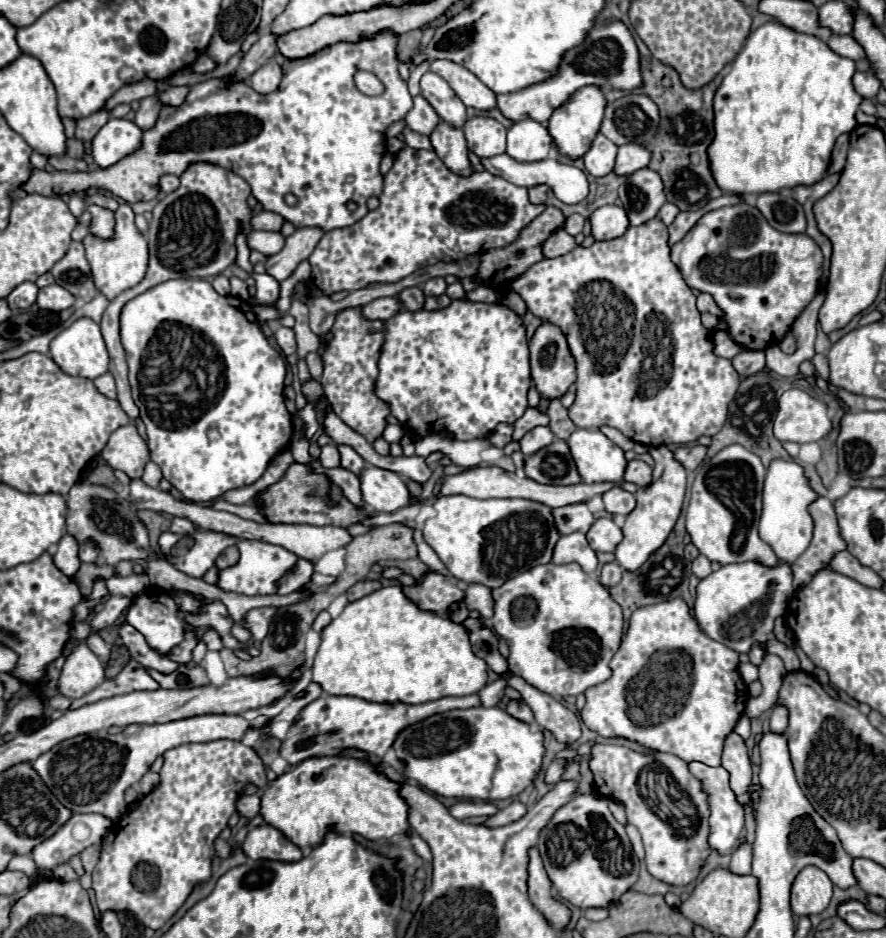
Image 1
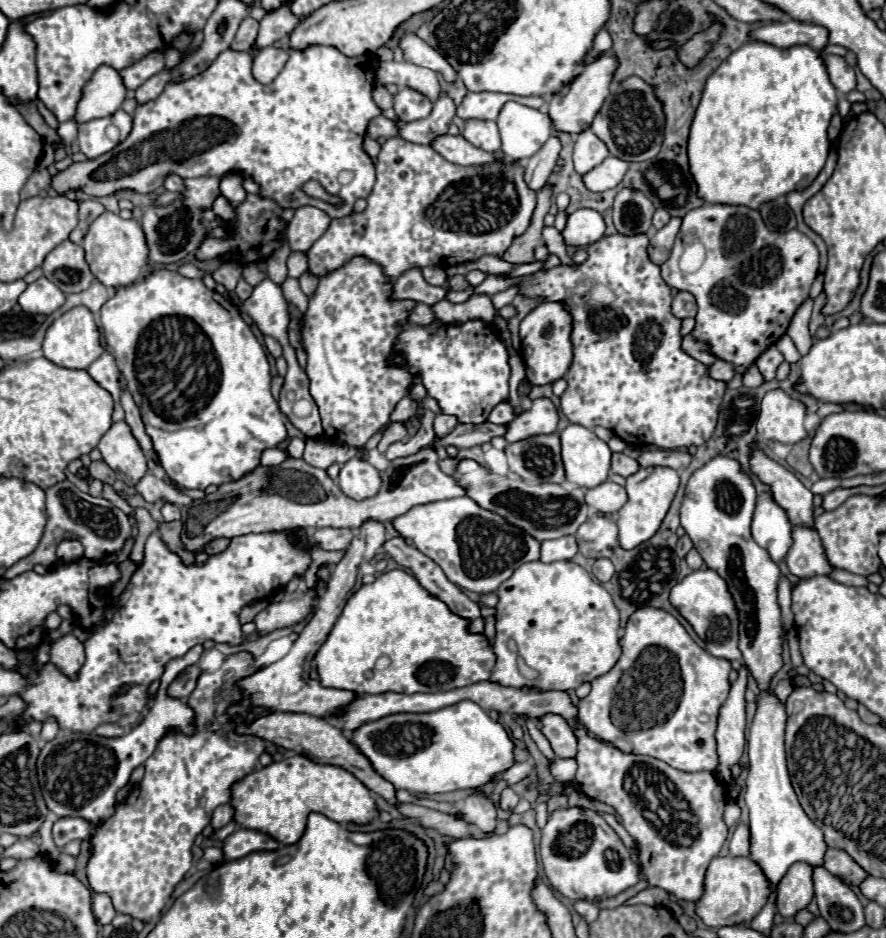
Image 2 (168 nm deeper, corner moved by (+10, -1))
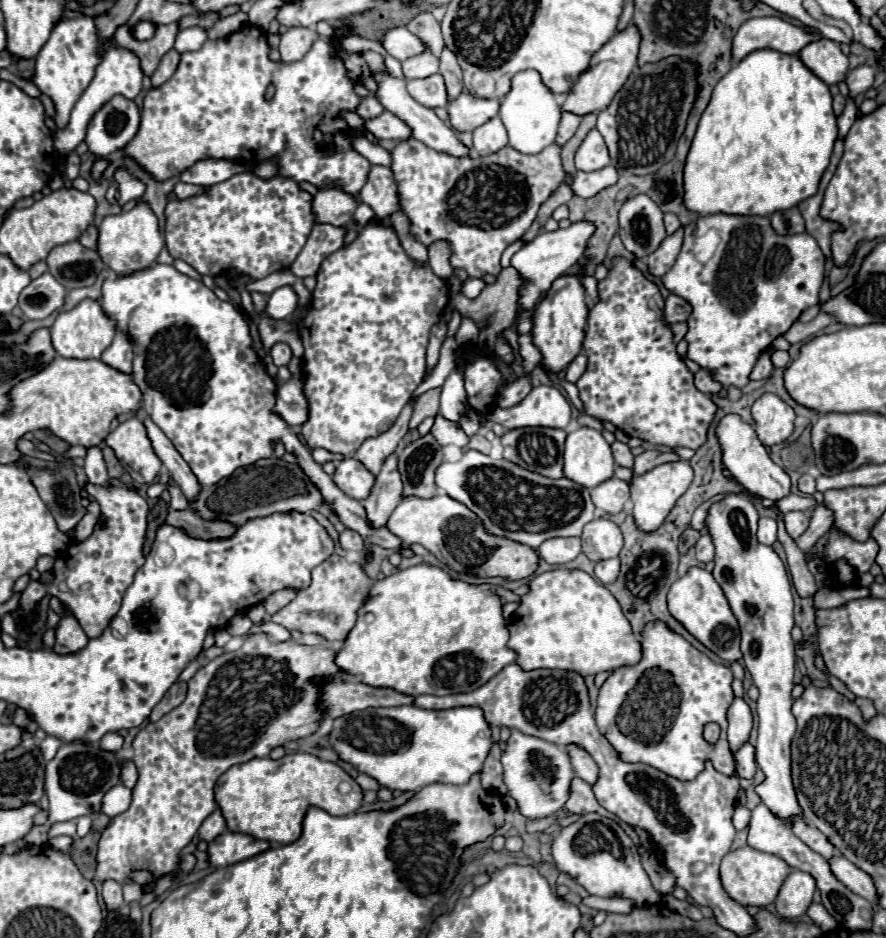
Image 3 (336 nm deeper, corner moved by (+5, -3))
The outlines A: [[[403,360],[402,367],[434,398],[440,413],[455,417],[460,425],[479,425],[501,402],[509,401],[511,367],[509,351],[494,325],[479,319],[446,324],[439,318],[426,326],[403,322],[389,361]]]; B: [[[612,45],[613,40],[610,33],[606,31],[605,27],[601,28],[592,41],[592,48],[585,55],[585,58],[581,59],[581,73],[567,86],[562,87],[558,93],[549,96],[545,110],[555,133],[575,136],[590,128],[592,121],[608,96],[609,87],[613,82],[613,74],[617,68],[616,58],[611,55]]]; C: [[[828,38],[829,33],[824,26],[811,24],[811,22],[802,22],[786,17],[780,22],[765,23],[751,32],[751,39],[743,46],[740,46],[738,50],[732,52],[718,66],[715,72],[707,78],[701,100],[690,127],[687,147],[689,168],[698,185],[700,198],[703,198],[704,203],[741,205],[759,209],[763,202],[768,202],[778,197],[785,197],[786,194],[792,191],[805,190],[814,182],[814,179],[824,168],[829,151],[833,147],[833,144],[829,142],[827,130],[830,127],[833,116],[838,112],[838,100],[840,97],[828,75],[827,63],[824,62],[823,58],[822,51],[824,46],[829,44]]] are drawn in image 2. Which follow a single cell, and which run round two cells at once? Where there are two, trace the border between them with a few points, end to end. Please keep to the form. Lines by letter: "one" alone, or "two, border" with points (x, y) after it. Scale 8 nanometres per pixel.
A: one
B: two, border (610, 53), (604, 53), (582, 68)
C: two, border (751, 39), (760, 39), (777, 47), (804, 44), (821, 52)

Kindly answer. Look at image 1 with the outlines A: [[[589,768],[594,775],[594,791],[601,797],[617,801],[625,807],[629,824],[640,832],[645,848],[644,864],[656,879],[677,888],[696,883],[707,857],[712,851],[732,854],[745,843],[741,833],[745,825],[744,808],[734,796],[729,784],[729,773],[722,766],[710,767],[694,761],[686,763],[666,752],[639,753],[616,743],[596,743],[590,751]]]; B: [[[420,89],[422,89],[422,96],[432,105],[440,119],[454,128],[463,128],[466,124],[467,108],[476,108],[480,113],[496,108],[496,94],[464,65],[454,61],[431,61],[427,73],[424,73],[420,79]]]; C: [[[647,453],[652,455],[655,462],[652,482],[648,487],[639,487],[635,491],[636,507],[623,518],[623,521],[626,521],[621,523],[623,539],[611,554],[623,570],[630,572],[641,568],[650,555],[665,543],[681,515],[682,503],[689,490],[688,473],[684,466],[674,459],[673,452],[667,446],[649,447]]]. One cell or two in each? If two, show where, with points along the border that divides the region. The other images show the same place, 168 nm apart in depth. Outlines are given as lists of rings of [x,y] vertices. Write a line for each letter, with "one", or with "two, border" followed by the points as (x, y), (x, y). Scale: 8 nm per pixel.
A: two, border (688, 764), (706, 794), (709, 806), (707, 843), (713, 849)
B: two, border (428, 70), (432, 70), (439, 75), (467, 107)
C: one

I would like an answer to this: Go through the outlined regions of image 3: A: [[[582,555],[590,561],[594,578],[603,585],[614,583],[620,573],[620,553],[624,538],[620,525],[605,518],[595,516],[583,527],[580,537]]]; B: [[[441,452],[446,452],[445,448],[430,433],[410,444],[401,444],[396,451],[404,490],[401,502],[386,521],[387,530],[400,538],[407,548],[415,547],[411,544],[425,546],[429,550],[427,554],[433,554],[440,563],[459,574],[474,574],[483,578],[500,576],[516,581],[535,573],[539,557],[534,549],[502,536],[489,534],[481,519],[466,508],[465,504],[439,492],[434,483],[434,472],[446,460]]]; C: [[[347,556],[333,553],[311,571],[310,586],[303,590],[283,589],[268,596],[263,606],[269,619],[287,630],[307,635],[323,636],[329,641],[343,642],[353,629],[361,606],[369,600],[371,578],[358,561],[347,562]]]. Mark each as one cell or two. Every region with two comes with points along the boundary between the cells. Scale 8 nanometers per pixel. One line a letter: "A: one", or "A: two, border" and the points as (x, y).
A: two, border (619, 557), (608, 557), (592, 564)
B: two, border (438, 492), (430, 497), (420, 497), (417, 495), (405, 495), (403, 497)
C: two, border (297, 591), (288, 603), (269, 616)

